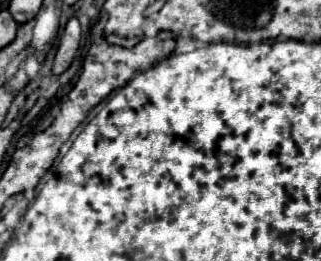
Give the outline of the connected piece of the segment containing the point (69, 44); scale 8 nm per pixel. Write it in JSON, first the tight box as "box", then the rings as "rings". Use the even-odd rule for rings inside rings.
{"box":[53,18,81,74],"rings":[[[71,18],[65,26],[61,40],[59,40],[59,50],[57,50],[57,56],[55,56],[55,62],[53,62],[53,74],[63,74],[71,66],[71,62],[77,54],[79,42],[81,42],[79,20]]]}

